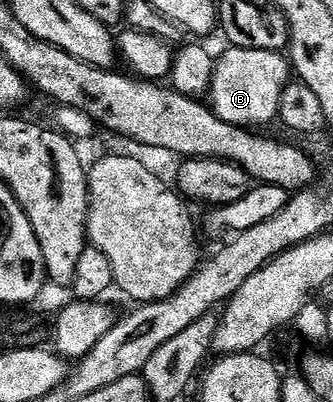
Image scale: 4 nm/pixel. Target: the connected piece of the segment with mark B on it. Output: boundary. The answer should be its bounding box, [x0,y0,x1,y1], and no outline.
[208,46,286,128]

